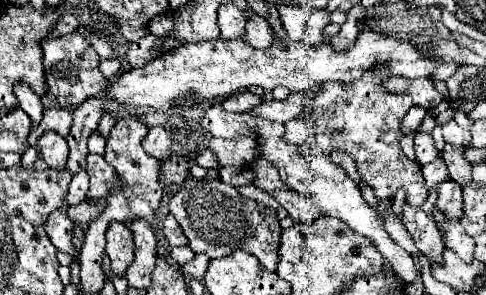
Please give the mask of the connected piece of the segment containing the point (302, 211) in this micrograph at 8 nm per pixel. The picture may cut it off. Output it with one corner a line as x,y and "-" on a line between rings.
275,190
273,198
289,212
289,218
293,222
295,220
309,222
309,220
315,220
321,216
321,210
311,200
299,196
295,190

